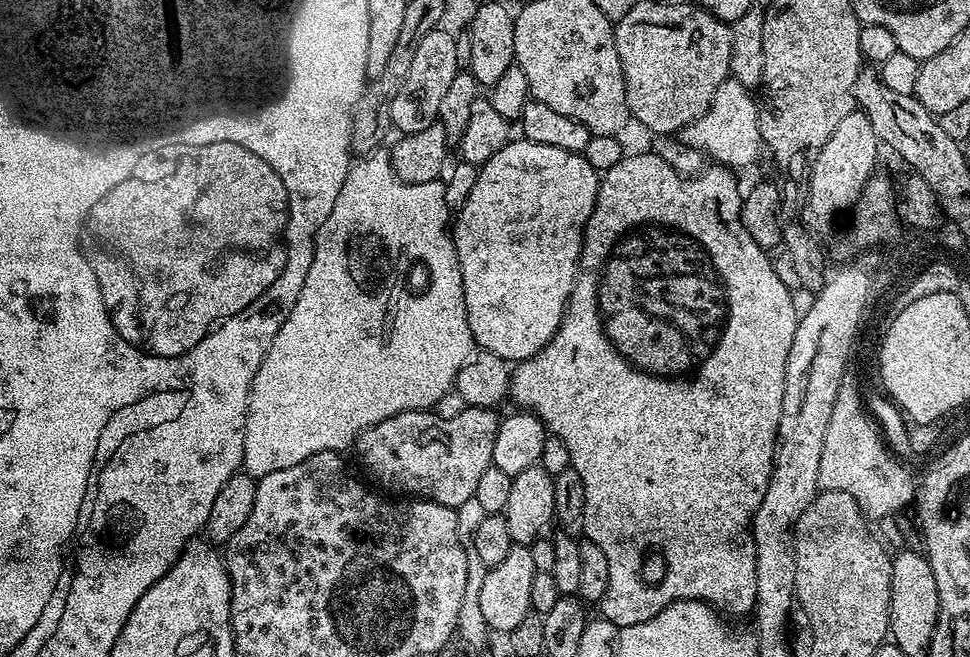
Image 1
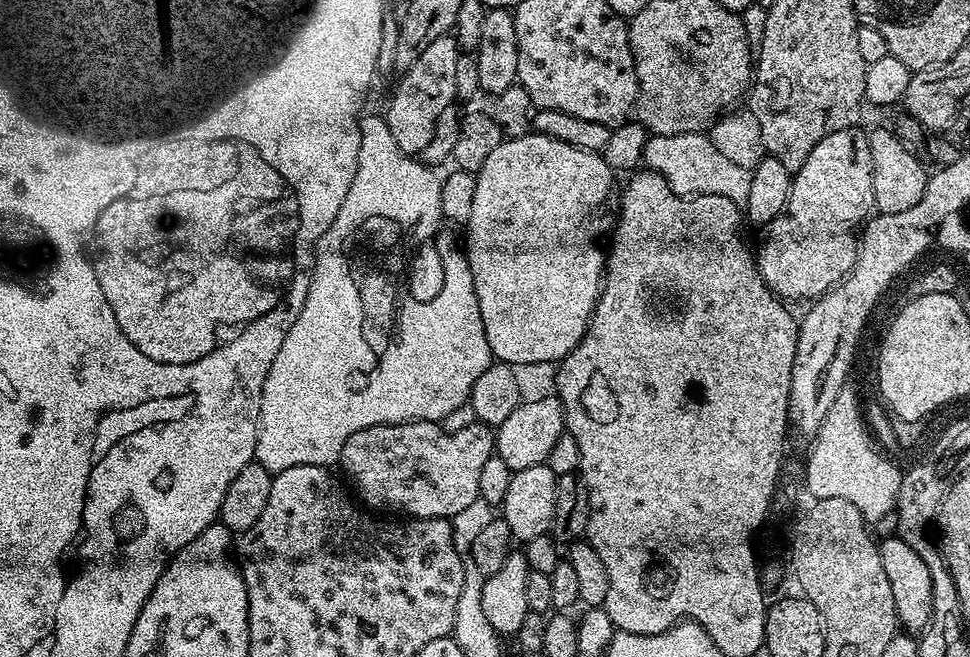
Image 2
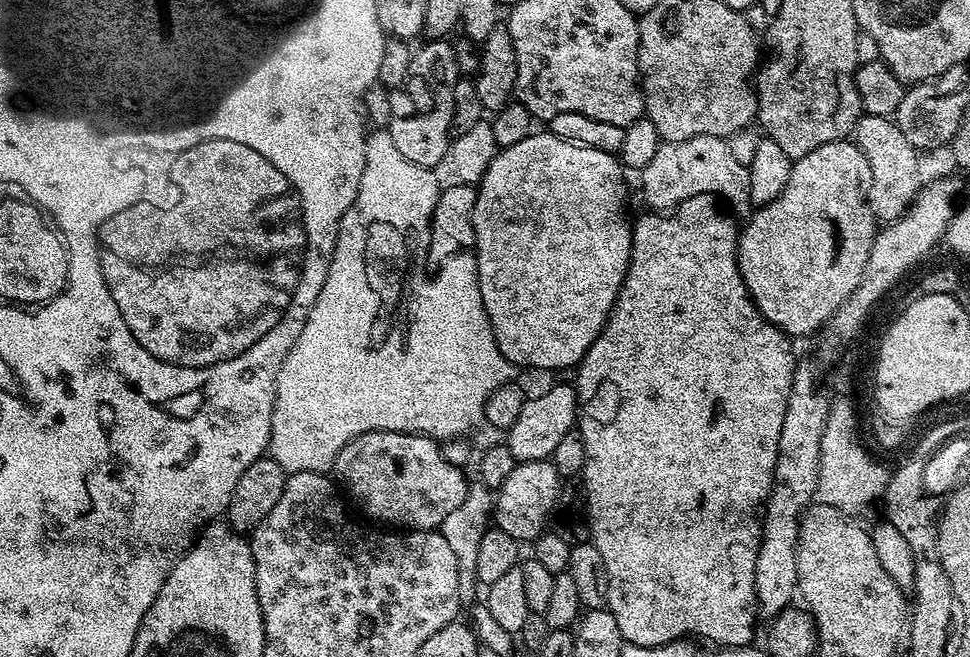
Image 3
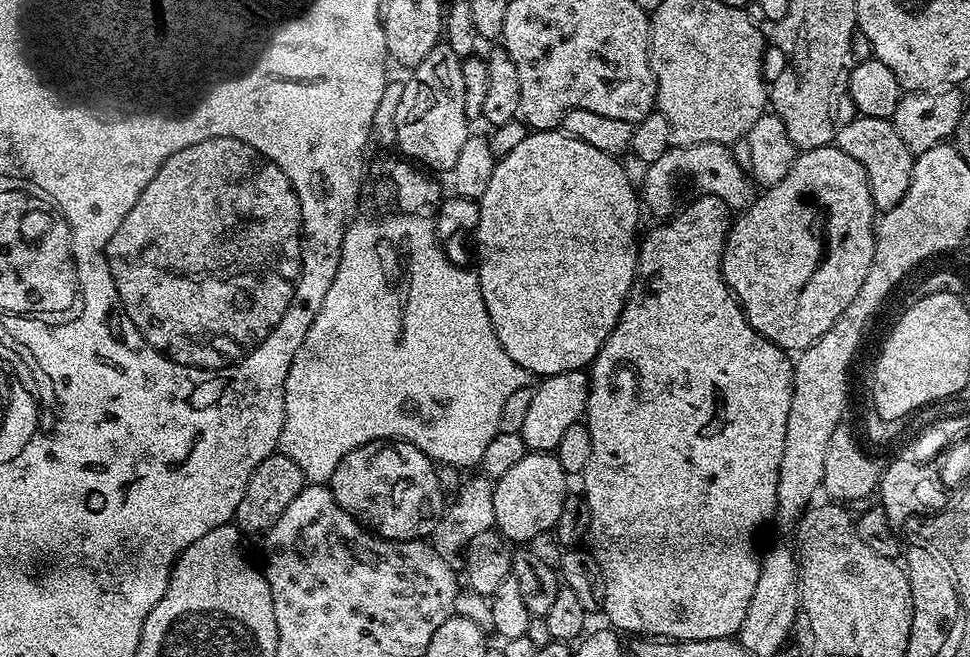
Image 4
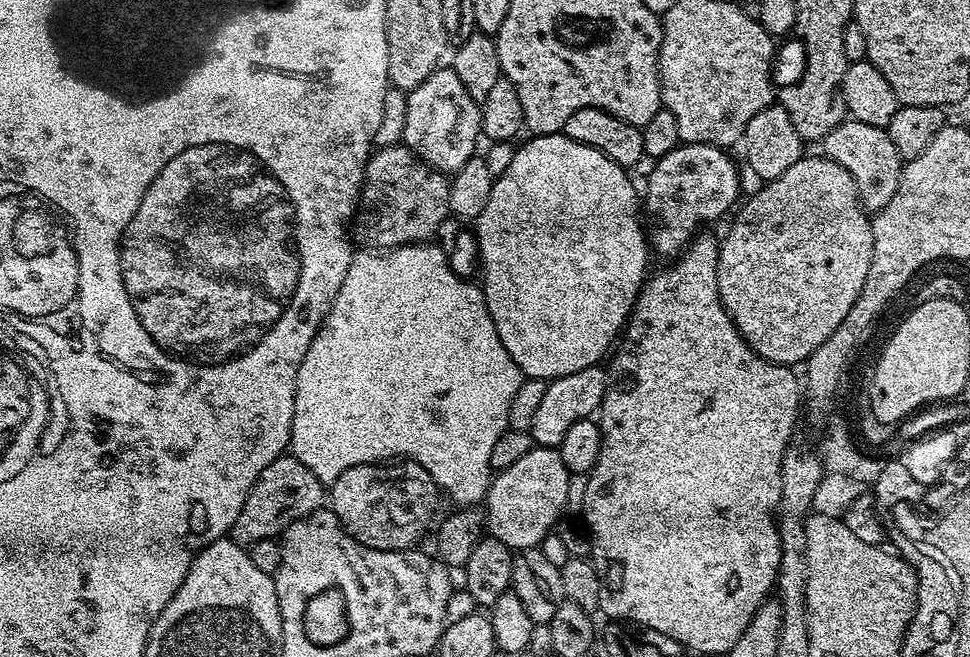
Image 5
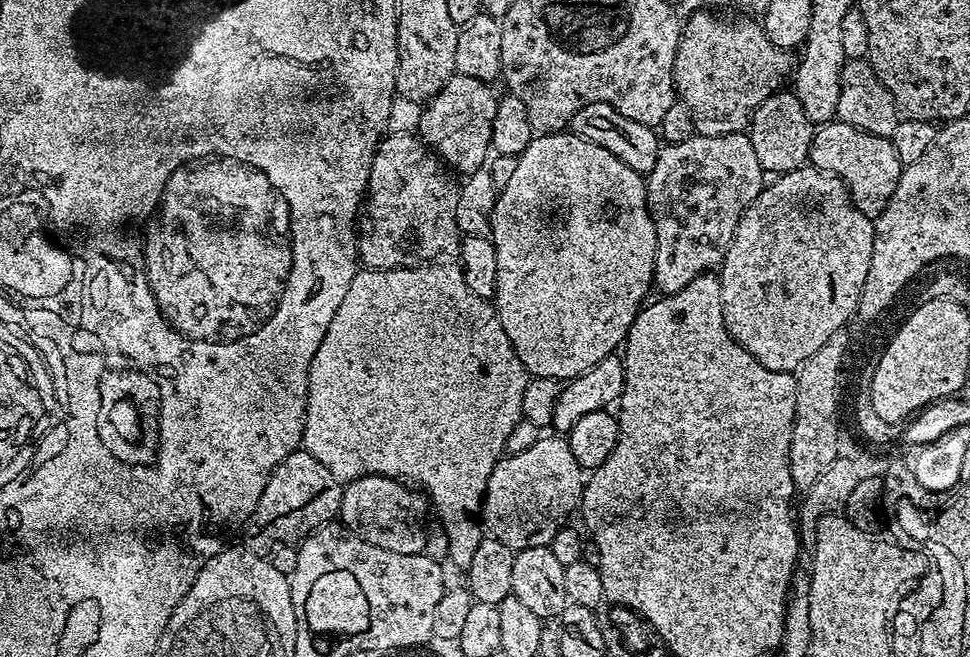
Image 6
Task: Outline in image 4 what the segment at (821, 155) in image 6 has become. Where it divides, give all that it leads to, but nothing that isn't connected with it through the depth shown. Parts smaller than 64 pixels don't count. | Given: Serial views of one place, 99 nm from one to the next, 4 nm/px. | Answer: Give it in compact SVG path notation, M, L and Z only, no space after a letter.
M857 115L839 131L836 146L866 170L872 202L877 211L892 209L905 196L912 177L914 154L899 137L891 120Z

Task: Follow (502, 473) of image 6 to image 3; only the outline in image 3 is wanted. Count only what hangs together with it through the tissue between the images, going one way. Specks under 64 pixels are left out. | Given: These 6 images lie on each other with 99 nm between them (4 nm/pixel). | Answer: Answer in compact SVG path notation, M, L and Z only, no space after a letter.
M551 459L526 460L515 465L494 496L494 524L518 542L535 542L549 527L548 515L553 515L560 499L562 478Z

